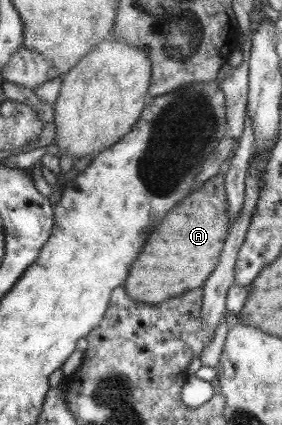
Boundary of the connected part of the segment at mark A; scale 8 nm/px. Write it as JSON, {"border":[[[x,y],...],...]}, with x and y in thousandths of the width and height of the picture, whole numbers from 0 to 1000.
{"border":[[[787,409],[716,428],[645,466],[645,478],[589,506],[574,529],[539,544],[532,581],[504,591],[504,609],[461,628],[461,656],[440,685],[475,706],[521,715],[574,715],[596,701],[713,678],[770,619],[809,558],[816,515],[805,508],[805,459]]]}

